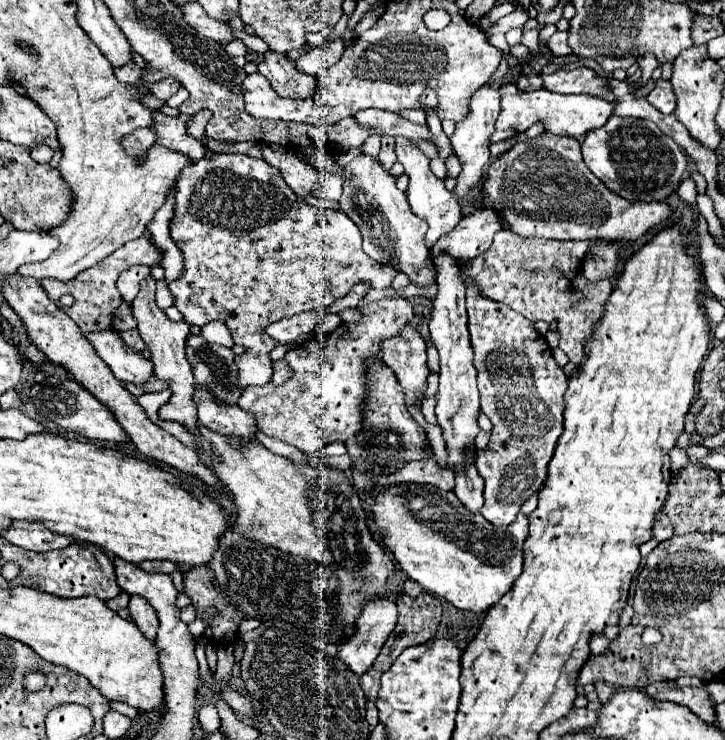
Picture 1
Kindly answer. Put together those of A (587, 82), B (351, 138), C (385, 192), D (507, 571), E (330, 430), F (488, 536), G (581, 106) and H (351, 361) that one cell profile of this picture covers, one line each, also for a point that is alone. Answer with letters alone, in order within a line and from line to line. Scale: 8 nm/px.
A
B
C
D F
E H
G

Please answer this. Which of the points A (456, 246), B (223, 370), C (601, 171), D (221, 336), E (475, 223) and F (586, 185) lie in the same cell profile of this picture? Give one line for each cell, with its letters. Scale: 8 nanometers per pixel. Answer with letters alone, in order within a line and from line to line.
A E
B
C
D
F

